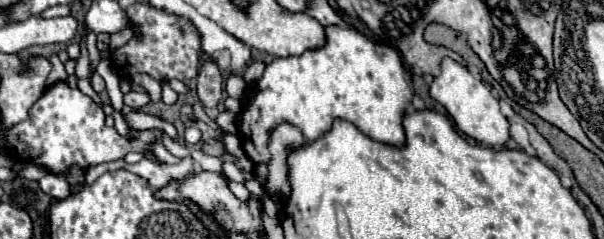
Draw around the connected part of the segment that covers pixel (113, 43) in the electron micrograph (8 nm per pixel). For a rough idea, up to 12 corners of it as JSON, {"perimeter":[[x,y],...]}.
{"perimeter":[[130,28],[110,36],[110,52],[132,38]]}

